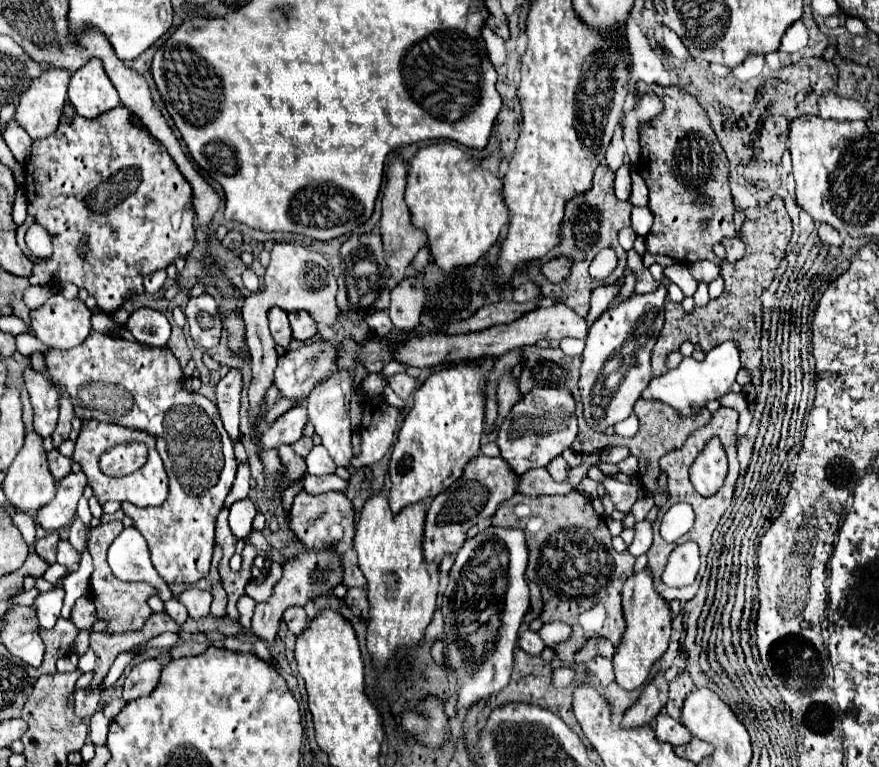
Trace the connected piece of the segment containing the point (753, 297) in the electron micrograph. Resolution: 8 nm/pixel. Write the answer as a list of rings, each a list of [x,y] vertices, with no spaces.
[[[774,199],[772,203],[764,205],[764,207],[756,207],[756,209],[746,209],[746,211],[736,211],[736,229],[738,229],[738,235],[740,239],[744,241],[746,245],[746,255],[738,261],[738,263],[720,263],[722,267],[722,279],[726,279],[726,287],[724,287],[724,293],[720,299],[716,301],[710,301],[706,307],[694,307],[694,313],[692,315],[686,315],[682,305],[678,303],[670,303],[666,301],[666,323],[660,331],[660,337],[658,337],[658,343],[652,351],[652,371],[654,375],[662,375],[666,373],[666,367],[664,367],[664,359],[670,351],[676,351],[680,347],[682,341],[690,341],[690,343],[700,343],[702,351],[710,351],[712,347],[720,345],[722,341],[726,339],[736,339],[738,347],[740,347],[740,357],[742,357],[742,367],[746,367],[750,373],[752,373],[752,385],[760,385],[760,375],[758,375],[758,365],[760,365],[760,337],[762,337],[762,293],[764,289],[770,287],[774,275],[776,275],[776,269],[780,265],[780,261],[786,257],[786,247],[792,239],[792,221],[784,209],[784,203],[782,199]]]

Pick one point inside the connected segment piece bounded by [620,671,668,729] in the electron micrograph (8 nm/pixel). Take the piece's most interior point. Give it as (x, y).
(653, 698)

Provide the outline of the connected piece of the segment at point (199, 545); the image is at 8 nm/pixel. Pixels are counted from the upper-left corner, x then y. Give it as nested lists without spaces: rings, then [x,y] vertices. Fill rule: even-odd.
[[[90,331],[90,335],[86,337],[82,345],[68,351],[50,349],[44,353],[44,357],[46,357],[48,371],[44,373],[34,373],[30,369],[24,371],[24,383],[30,393],[30,401],[34,409],[36,433],[42,437],[48,437],[56,427],[58,391],[54,389],[52,383],[58,383],[66,387],[72,403],[80,399],[80,419],[98,419],[98,421],[122,425],[128,429],[146,431],[152,437],[156,437],[158,453],[168,473],[168,499],[158,507],[134,507],[132,503],[122,503],[122,509],[126,515],[134,519],[134,527],[146,537],[152,563],[164,581],[192,585],[200,581],[202,577],[206,577],[210,571],[210,561],[212,561],[216,517],[224,509],[224,501],[236,477],[236,457],[234,457],[232,441],[222,425],[218,407],[210,399],[198,393],[190,393],[184,387],[182,367],[168,347],[164,349],[142,347],[140,343],[134,343],[134,341]],[[82,387],[86,389],[84,395],[80,393]]]

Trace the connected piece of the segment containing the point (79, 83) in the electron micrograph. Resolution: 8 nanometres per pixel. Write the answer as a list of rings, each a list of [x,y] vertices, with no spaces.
[[[90,59],[72,75],[68,99],[72,101],[74,109],[86,119],[102,115],[120,105],[120,97],[104,73],[100,59]]]

